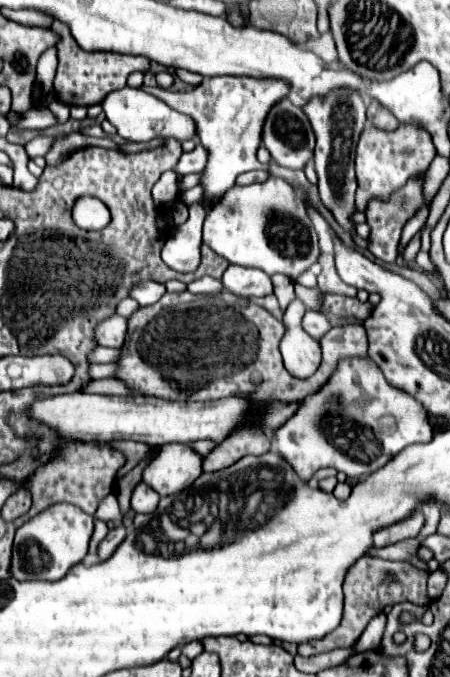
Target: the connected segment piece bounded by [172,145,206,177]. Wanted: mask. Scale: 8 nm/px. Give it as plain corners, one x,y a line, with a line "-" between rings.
196,145
194,151
190,153
182,153
182,157
178,159
176,167
172,169
176,175
188,175
188,173
200,173
200,169
204,169
204,161
206,161
206,153
202,149
202,145

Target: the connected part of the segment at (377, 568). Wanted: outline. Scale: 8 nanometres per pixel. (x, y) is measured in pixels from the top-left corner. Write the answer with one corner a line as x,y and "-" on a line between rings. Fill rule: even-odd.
360,557
356,565
352,565
344,577
344,619
336,633
330,633
328,639
324,641
314,641
312,645
300,645
298,655
302,657
312,657
320,655
326,651
334,651
338,647
354,647
354,643
360,639
364,627
368,621
382,613
382,609
390,603
402,603
402,601
412,601
416,605
428,605
426,599
426,581
428,581
428,571
418,569
410,563
404,561
384,561
378,557

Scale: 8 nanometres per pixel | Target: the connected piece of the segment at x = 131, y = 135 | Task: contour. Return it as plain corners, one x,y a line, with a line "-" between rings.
124,87
120,91
114,91
114,93
106,95
100,105
104,109
106,119
116,127
118,135
126,141
152,141
152,139
168,137
168,135
176,137
178,141
194,137
194,125
192,125
190,117
184,117
182,113
176,113
164,101
160,101
154,95
144,93
142,89

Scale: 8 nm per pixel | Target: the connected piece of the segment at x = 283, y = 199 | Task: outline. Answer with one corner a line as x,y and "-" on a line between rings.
274,175
264,183
232,187
212,213
206,215
202,243
228,263
258,267
268,275
282,273
290,279
296,279
320,255
318,237
306,213
306,203
286,179

